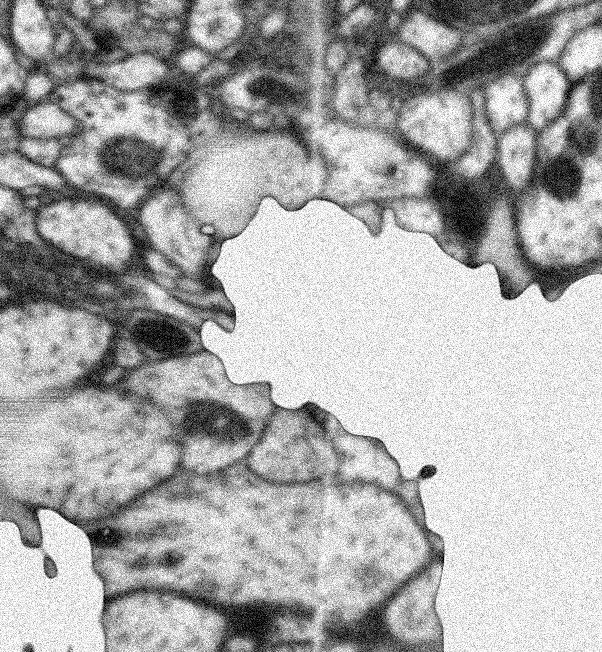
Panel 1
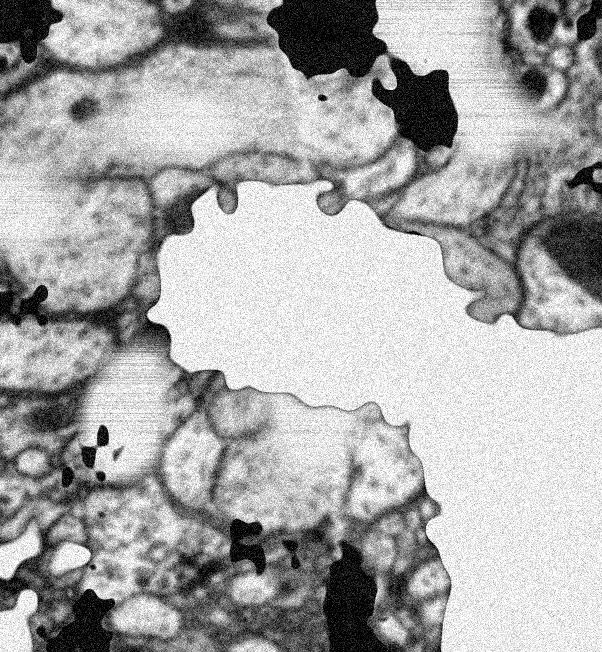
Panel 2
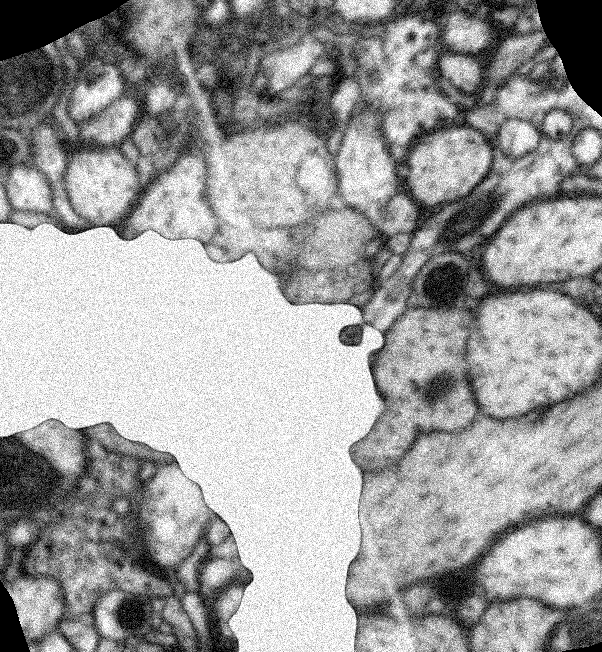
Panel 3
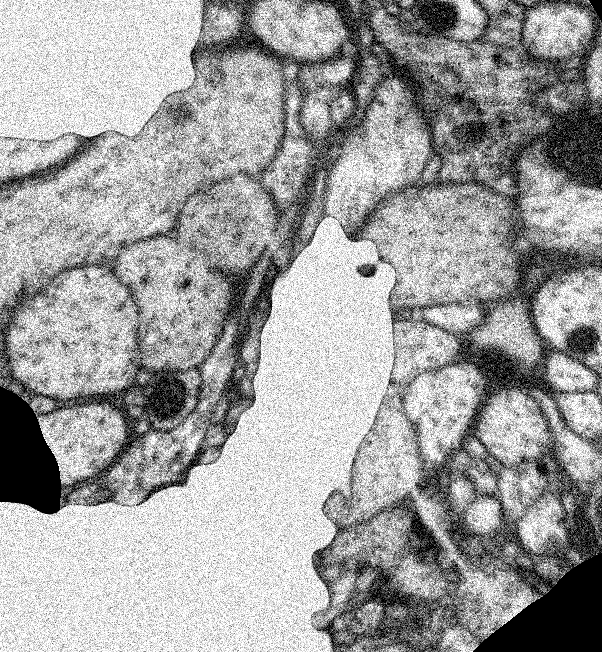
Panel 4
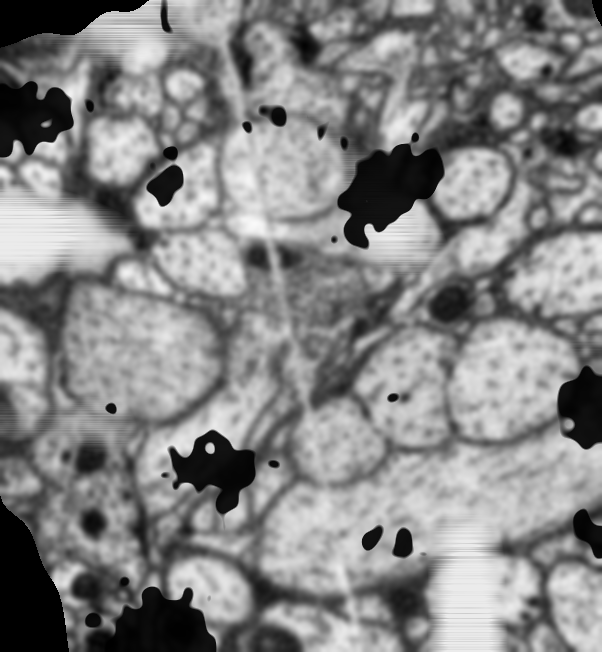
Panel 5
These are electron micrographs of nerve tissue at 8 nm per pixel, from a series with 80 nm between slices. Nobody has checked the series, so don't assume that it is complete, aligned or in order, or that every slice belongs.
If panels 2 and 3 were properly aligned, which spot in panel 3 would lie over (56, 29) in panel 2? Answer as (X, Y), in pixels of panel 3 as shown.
(590, 545)

